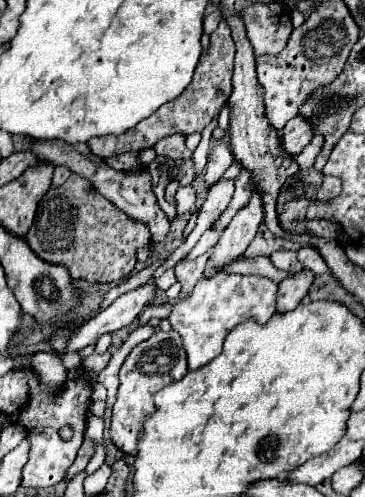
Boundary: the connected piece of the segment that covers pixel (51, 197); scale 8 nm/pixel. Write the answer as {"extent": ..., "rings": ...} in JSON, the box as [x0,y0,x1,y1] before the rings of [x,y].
{"extent":[26,174,150,284],"rings":[[[72,174],[62,186],[50,186],[44,194],[26,242],[44,262],[66,266],[72,280],[112,284],[132,274],[134,254],[140,246],[150,244],[150,230],[92,190],[86,178]]]}

